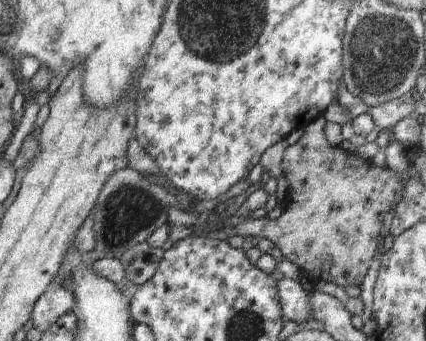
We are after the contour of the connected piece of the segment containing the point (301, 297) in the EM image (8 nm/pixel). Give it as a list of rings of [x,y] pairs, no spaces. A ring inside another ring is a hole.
[[[284,277],[278,283],[278,297],[283,318],[300,325],[313,320],[309,293],[302,287],[300,281]]]

